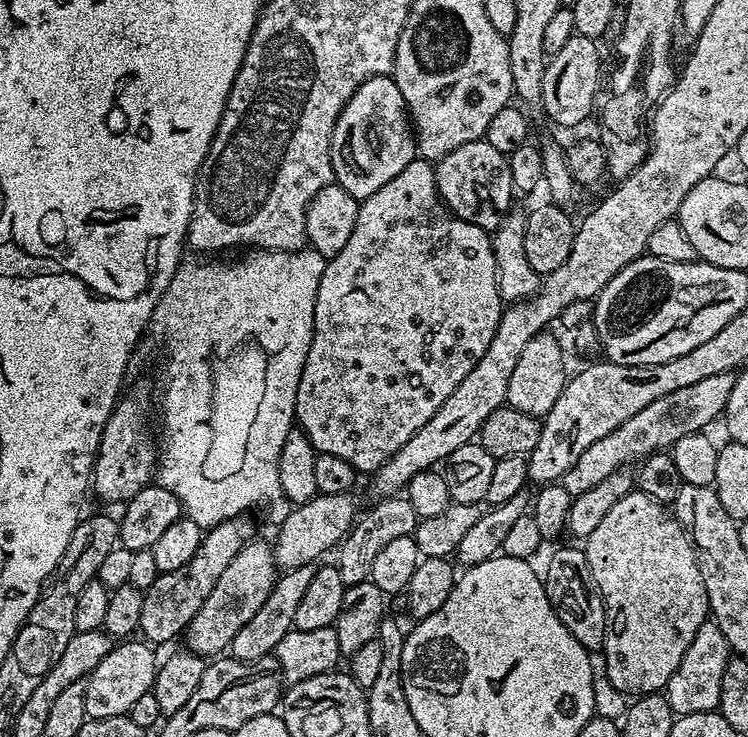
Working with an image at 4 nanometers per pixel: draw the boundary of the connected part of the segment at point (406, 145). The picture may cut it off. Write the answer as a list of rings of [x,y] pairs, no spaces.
[[[391,75],[375,76],[358,86],[358,90],[346,102],[332,135],[332,175],[335,183],[341,184],[356,200],[370,198],[374,190],[382,190],[390,178],[402,174],[412,160],[417,159],[416,138],[410,123],[408,109],[404,107],[402,90],[398,90]]]

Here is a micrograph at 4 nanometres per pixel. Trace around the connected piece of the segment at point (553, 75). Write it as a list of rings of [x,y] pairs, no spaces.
[[[575,34],[569,36],[569,40],[553,56],[551,53],[544,65],[542,102],[545,117],[549,116],[554,123],[561,124],[564,128],[576,128],[597,107],[598,93],[602,88],[602,72],[600,76],[597,41]]]

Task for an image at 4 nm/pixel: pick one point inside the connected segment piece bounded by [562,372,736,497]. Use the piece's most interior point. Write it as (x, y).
(656, 427)

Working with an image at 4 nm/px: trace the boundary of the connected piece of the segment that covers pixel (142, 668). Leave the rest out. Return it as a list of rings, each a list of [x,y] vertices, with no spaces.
[[[128,638],[113,646],[110,654],[106,654],[106,658],[102,658],[102,662],[98,662],[84,680],[88,719],[127,716],[130,706],[134,706],[142,694],[151,692],[158,667],[158,656],[156,660],[152,652],[155,652],[153,645],[140,638]]]

